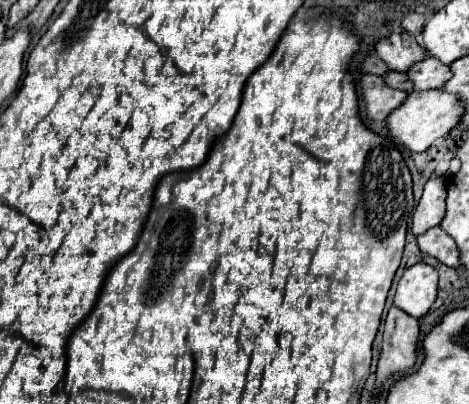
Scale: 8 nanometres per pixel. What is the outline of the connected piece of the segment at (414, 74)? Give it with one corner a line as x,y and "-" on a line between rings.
426,57
424,61
416,63
410,71
408,71
410,81
414,81
414,89
416,91
424,91
424,89
440,89
450,77
452,71
448,65
440,63
438,59

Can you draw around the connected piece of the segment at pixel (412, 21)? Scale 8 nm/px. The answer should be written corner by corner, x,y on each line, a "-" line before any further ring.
408,13
402,21
402,27
412,33
412,35
420,35
422,29
424,29
424,15
418,15
418,13

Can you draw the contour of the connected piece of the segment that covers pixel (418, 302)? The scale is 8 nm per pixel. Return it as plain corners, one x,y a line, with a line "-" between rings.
416,263
408,267
398,281
394,305
408,315
420,319
428,313
438,293
438,271
428,263

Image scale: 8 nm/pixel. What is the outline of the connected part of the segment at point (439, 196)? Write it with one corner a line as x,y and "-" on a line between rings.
432,177
432,179
428,179
422,199
412,215
414,235
422,235
430,227
440,225
444,211
446,211
446,179

